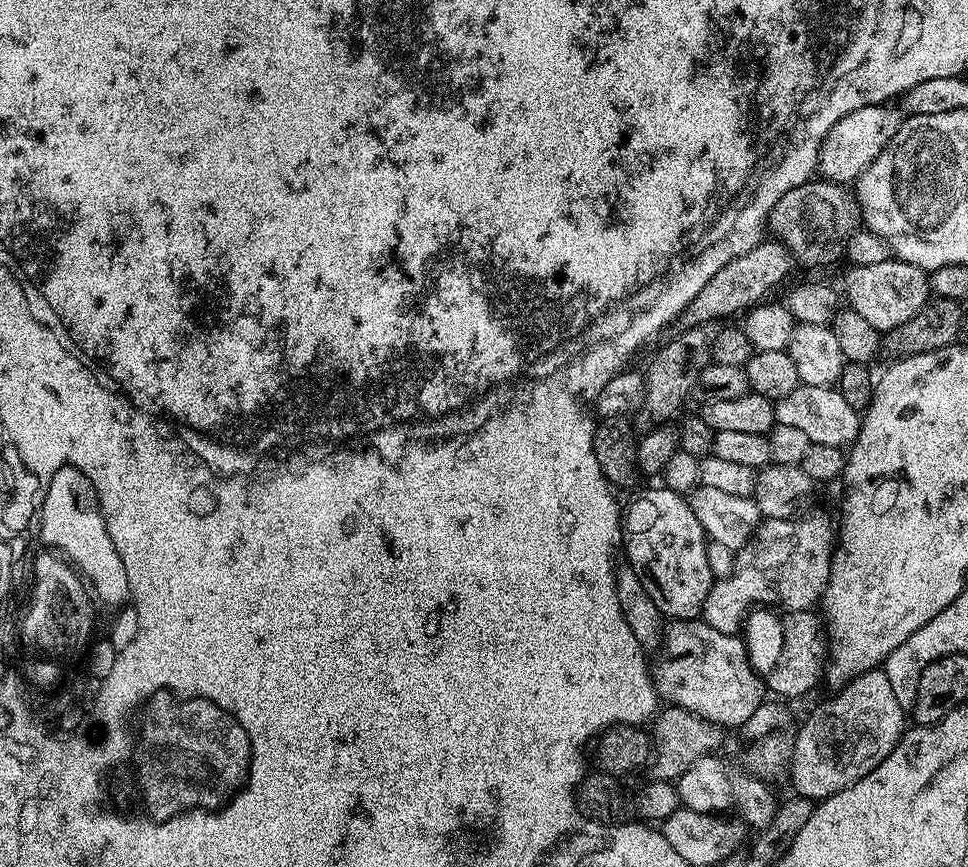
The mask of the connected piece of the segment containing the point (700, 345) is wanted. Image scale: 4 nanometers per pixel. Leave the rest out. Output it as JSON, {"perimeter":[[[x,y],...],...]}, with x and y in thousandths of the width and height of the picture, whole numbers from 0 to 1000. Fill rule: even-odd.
{"perimeter":[[[735,377],[708,378],[699,384],[695,392],[688,393],[675,408],[674,416],[669,420],[665,442],[665,466],[655,480],[658,490],[669,489],[665,491],[675,495],[691,488],[695,483],[693,480],[710,464],[711,456],[716,456],[721,431],[733,419],[733,398],[738,391]]]}

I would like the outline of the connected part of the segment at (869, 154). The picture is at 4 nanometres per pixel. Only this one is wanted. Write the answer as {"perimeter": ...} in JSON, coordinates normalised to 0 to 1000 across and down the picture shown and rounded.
{"perimeter":[[[900,120],[890,122],[890,127],[882,127],[874,131],[874,136],[866,136],[862,145],[857,145],[857,155],[847,170],[845,178],[845,198],[850,206],[862,212],[879,213],[911,178],[911,173],[921,163],[932,142],[932,129],[929,123],[917,120]]]}

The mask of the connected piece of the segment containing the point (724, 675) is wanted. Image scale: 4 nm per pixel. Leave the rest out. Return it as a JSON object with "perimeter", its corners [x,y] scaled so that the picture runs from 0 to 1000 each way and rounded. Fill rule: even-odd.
{"perimeter":[[[726,713],[717,715],[696,715],[687,723],[684,746],[673,767],[674,790],[678,794],[679,804],[683,809],[699,817],[708,817],[721,824],[735,835],[744,836],[745,841],[768,841],[771,828],[783,819],[783,814],[791,806],[791,789],[787,780],[777,770],[773,762],[770,739],[763,732],[746,731],[746,727],[738,727]]]}

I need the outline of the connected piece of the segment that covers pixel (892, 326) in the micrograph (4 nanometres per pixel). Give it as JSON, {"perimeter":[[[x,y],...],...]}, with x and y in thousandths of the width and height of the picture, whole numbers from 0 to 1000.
{"perimeter":[[[918,298],[915,302],[907,302],[907,307],[880,307],[876,311],[870,331],[875,354],[890,362],[890,367],[911,385],[925,383],[928,376],[940,371],[961,345],[959,314],[935,300]]]}

